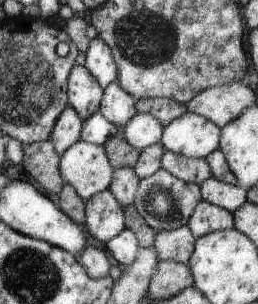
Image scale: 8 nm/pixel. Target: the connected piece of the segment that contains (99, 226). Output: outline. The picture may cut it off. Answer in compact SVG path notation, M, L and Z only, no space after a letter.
M109 189L90 198L85 212L83 224L98 242L109 242L126 229L125 208Z

